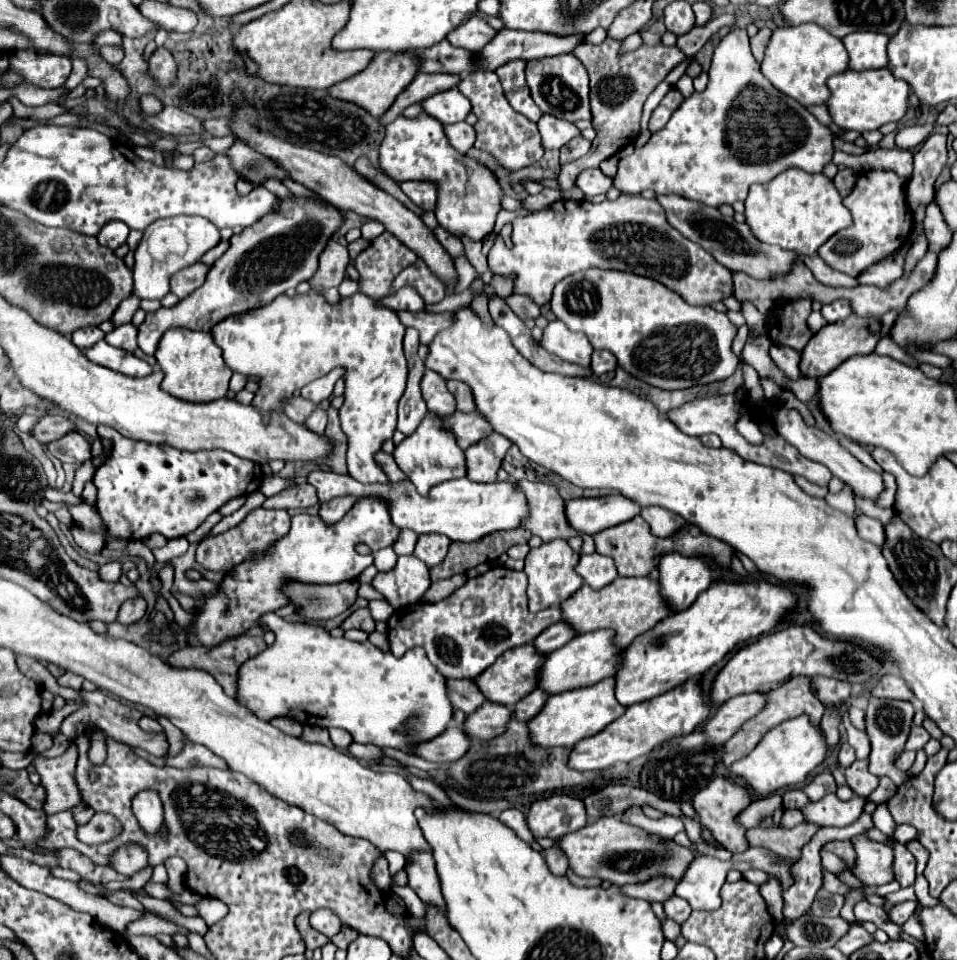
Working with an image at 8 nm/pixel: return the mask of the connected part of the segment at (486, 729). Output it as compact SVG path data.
M489 702L485 708L479 708L473 716L467 716L463 728L471 740L493 740L505 732L507 722L513 718L513 710Z

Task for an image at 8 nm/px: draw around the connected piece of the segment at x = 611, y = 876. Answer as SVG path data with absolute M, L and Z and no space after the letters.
M601 818L593 824L587 824L585 828L571 832L569 836L563 836L559 840L563 852L569 856L569 868L575 870L577 876L599 876L601 880L609 880L617 886L625 886L625 884L643 884L645 880L653 880L657 876L661 878L673 878L673 880L681 880L683 874L687 872L689 864L697 858L695 856L695 846L679 846L675 842L665 842L661 836L657 834L649 834L637 826L629 826L617 818Z

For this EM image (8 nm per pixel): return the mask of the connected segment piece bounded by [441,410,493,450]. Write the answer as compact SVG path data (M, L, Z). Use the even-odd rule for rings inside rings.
M475 410L471 414L463 414L463 412L453 412L451 416L441 416L443 420L443 428L453 434L455 442L459 448L469 448L471 444L477 444L477 440L489 436L489 432L493 428L489 428L489 424L485 424L485 418Z

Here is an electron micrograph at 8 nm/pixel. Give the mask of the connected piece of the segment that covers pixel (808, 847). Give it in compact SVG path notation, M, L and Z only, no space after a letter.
M861 814L859 820L855 820L853 824L845 826L845 828L819 828L819 830L817 830L817 834L803 846L799 862L793 866L795 884L793 884L793 888L789 888L789 892L784 892L783 894L784 906L782 912L785 918L795 919L803 916L805 912L809 910L809 906L811 906L811 902L813 902L817 890L821 888L823 878L823 866L821 858L819 858L821 846L823 846L825 842L831 842L831 840L851 840L853 836L865 834L865 832L871 830L871 828L873 828L873 818L871 818L871 814Z

